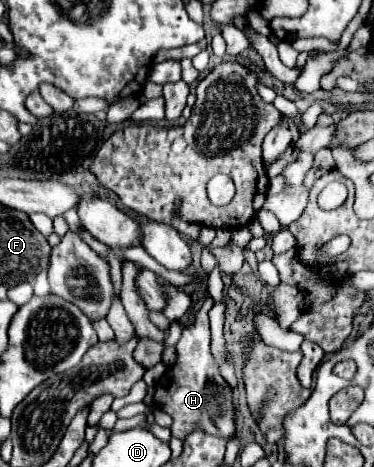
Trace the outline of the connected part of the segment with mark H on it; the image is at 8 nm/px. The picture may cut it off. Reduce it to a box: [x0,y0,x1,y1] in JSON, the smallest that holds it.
[154,296,234,440]

